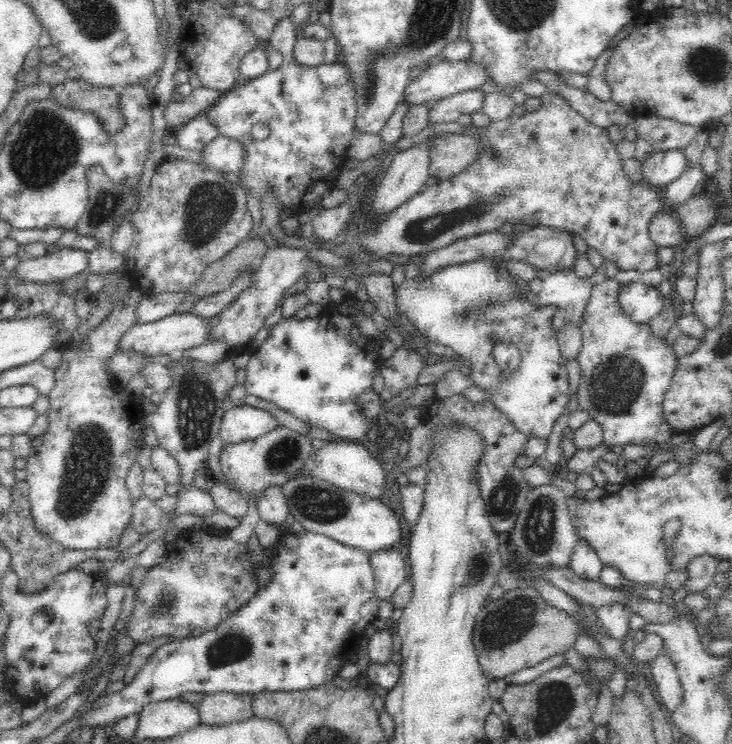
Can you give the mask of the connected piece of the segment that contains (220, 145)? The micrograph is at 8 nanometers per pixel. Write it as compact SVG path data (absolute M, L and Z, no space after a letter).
M218 136L203 147L203 167L214 169L222 174L236 173L242 167L245 151L232 138Z

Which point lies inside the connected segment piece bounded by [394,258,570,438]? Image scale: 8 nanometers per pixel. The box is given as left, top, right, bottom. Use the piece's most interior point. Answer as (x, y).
(470, 307)

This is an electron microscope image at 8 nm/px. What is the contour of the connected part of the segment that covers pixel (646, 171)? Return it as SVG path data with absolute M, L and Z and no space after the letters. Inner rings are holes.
M666 150L655 151L640 165L642 171L640 183L660 189L686 171L687 161L683 150Z

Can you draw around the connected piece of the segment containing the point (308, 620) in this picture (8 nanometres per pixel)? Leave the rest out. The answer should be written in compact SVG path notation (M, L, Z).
M306 530L301 534L288 532L282 535L270 549L274 574L250 601L213 630L204 631L196 638L174 639L157 648L131 683L119 685L119 691L110 695L102 695L82 716L80 723L88 724L90 728L112 724L142 711L150 703L181 698L187 692L204 696L221 692L251 694L306 690L322 686L337 676L356 654L366 626L378 619L381 600L375 592L370 554Z

